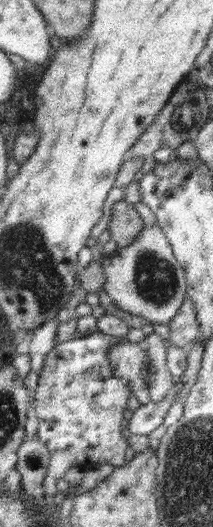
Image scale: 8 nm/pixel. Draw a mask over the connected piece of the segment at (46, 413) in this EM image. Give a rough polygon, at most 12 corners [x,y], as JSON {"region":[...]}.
{"region":[[100,330],[57,344],[35,390],[46,495],[127,466],[126,380]]}

